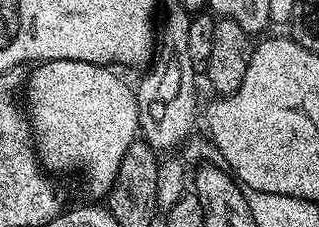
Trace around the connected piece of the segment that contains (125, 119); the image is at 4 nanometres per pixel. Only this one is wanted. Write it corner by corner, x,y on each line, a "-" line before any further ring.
43,60
29,72
26,86
26,108
31,135
43,168
55,173
54,171
76,167
82,171
91,191
102,195
114,186
128,146
134,143
139,134
135,90
112,71
115,70
99,63

